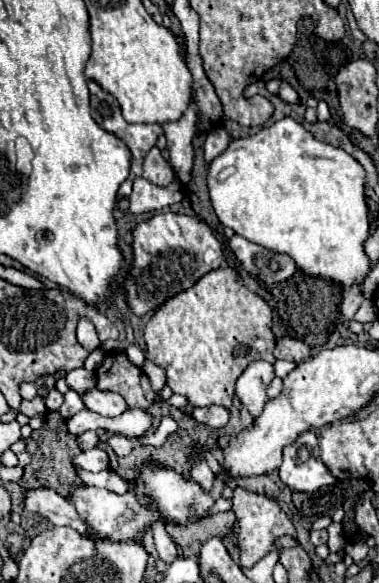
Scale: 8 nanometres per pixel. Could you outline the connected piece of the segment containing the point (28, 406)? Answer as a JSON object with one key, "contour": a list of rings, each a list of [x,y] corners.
{"contour":[[[36,395],[36,397],[30,399],[30,401],[22,401],[20,413],[28,415],[28,417],[32,417],[32,415],[36,415],[36,413],[46,413],[46,409],[44,409],[44,399],[42,399],[40,395]]]}

